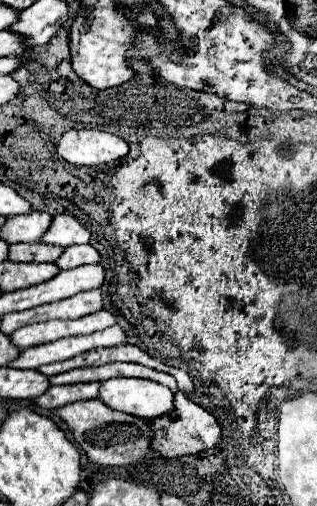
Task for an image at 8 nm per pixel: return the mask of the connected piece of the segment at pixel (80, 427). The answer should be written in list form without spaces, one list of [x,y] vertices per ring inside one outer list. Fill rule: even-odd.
[[[75,401],[69,405],[53,409],[57,417],[67,423],[67,431],[73,435],[75,443],[87,453],[91,463],[97,465],[129,465],[129,461],[141,461],[143,457],[151,455],[151,429],[149,421],[141,417],[133,417],[127,413],[117,413],[109,409],[103,401]]]

